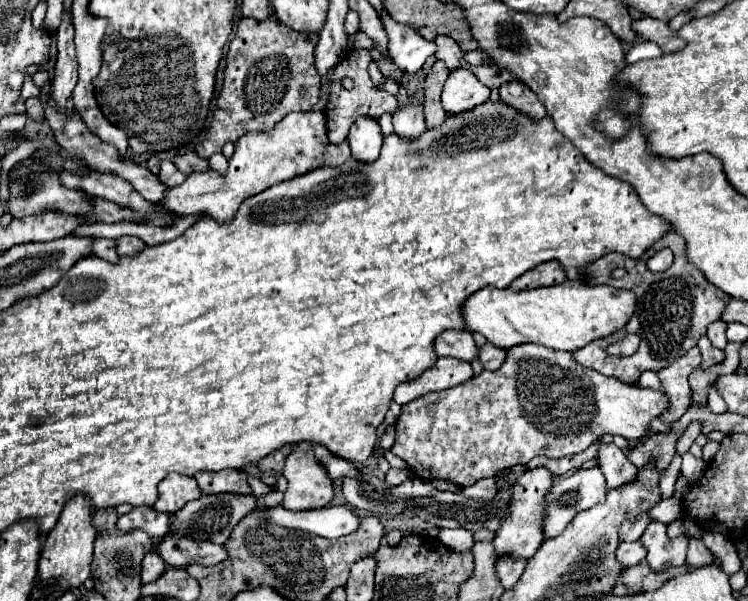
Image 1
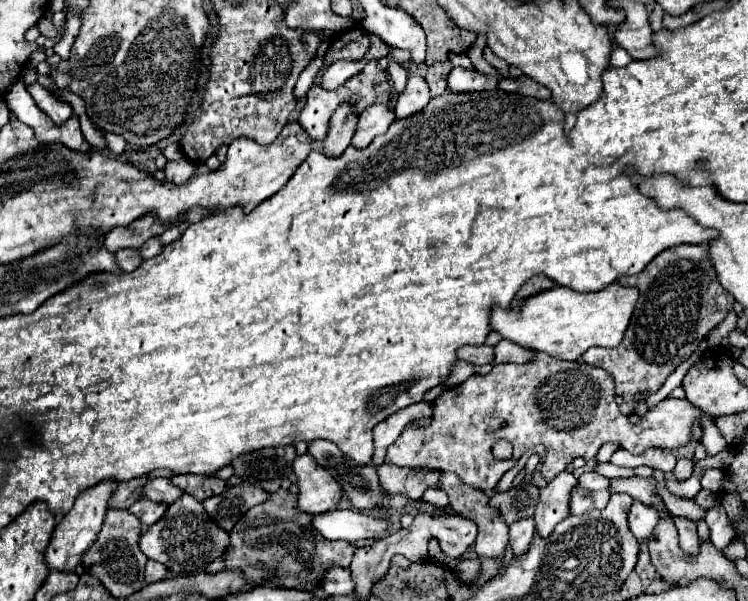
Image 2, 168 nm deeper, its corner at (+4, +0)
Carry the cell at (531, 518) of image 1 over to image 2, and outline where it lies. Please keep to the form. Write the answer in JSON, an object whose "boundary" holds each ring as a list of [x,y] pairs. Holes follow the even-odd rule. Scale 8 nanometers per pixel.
{"boundary":[[[572,472],[558,474],[552,482],[548,482],[546,488],[540,490],[540,502],[534,512],[536,530],[542,538],[548,538],[556,524],[560,524],[568,516],[568,498],[572,492],[572,486],[576,486],[578,478]]]}

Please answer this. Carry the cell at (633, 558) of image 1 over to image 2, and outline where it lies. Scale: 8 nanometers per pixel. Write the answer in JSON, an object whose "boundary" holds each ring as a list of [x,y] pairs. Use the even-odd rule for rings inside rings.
{"boundary":[[[634,500],[628,522],[630,522],[632,534],[638,540],[650,540],[656,524],[658,524],[658,512],[656,512],[656,508],[652,510],[652,506],[646,506],[646,504]]]}

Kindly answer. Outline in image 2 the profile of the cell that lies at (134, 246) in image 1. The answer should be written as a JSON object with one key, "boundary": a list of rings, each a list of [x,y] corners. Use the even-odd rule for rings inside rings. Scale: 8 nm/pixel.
{"boundary":[[[152,238],[152,240],[148,240],[148,242],[140,248],[140,254],[142,254],[144,258],[154,258],[154,256],[158,256],[162,250],[164,250],[164,244],[162,244],[158,238]]]}

